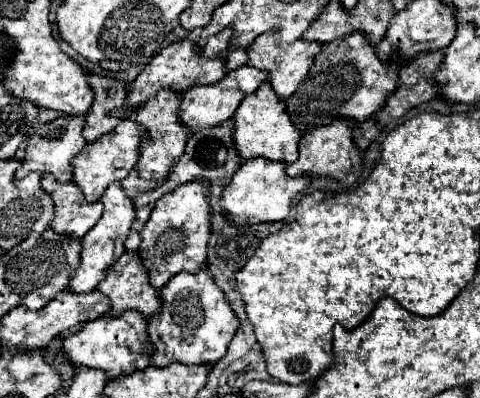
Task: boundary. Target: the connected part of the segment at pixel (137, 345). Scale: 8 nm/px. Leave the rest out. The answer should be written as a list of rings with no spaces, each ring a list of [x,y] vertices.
[[[126,311],[120,317],[98,317],[94,321],[88,321],[76,335],[62,341],[60,351],[64,359],[68,359],[74,367],[100,369],[110,379],[146,369],[150,365],[150,355],[152,355],[146,331],[146,319],[138,315],[138,311]]]

